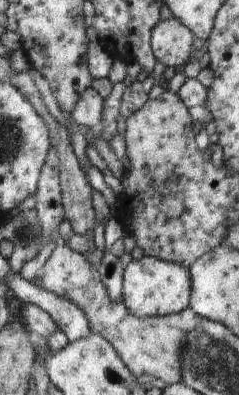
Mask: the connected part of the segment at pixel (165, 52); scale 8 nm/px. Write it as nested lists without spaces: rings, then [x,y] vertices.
[[[176,18],[162,20],[152,28],[152,51],[165,67],[186,65],[194,53],[192,32]]]

